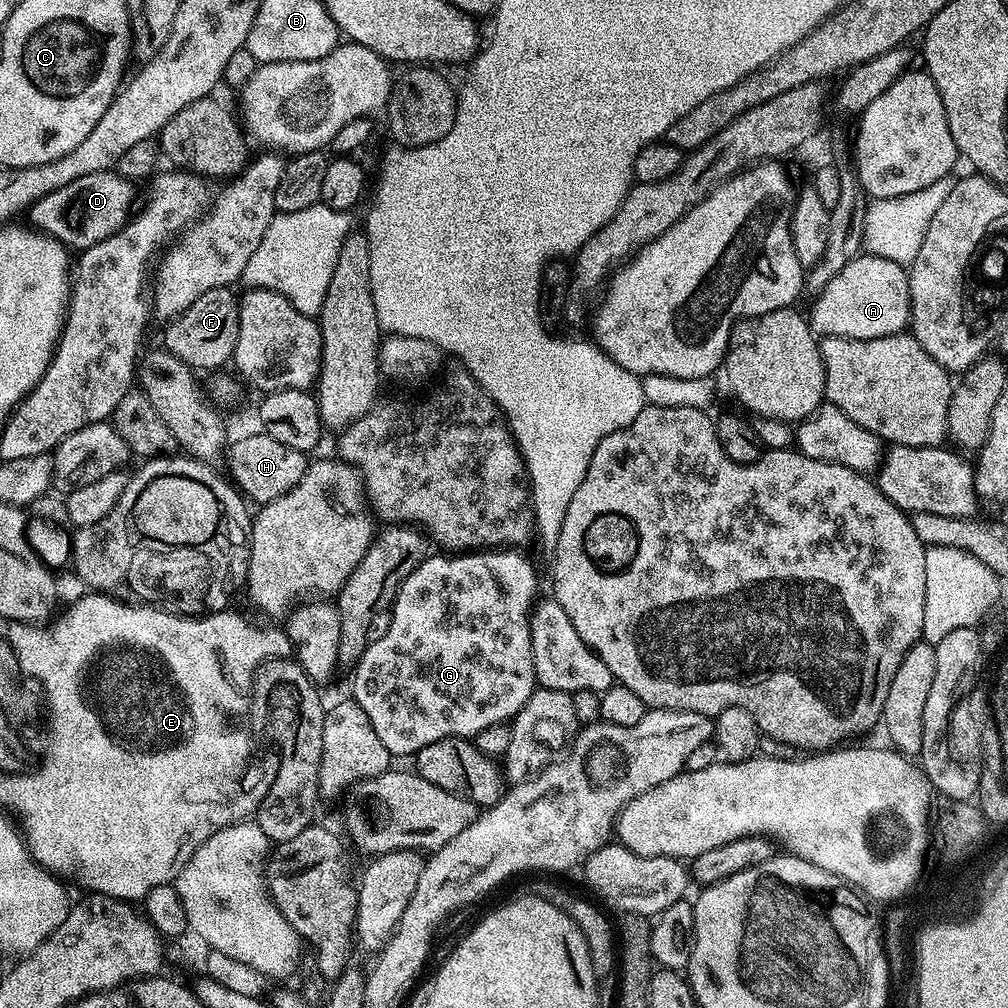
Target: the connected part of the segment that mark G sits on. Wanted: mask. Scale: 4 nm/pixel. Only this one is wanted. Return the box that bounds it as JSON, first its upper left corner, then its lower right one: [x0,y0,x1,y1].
[351,550,538,757]

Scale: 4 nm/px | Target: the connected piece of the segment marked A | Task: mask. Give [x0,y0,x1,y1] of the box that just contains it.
[810,254,912,340]

